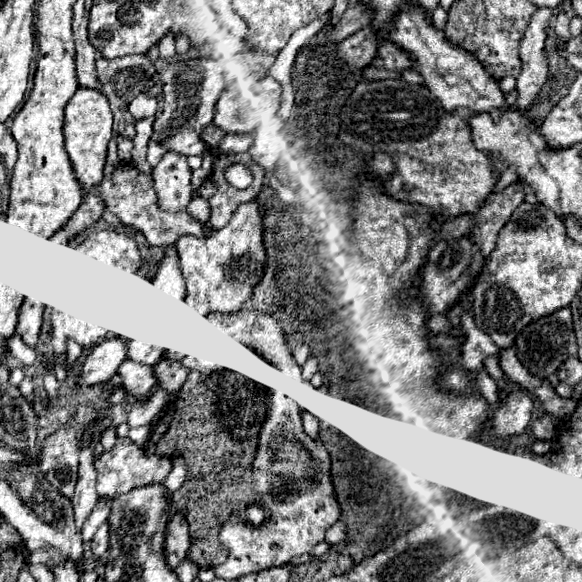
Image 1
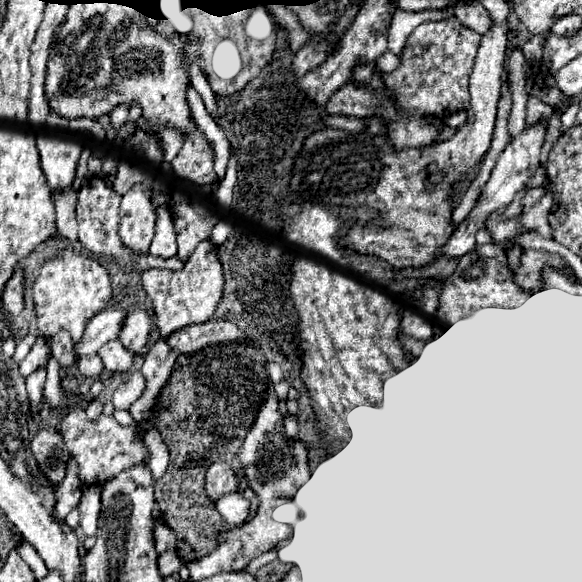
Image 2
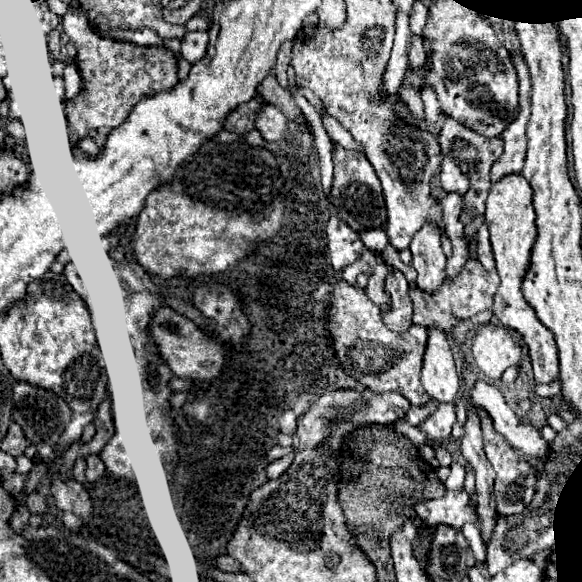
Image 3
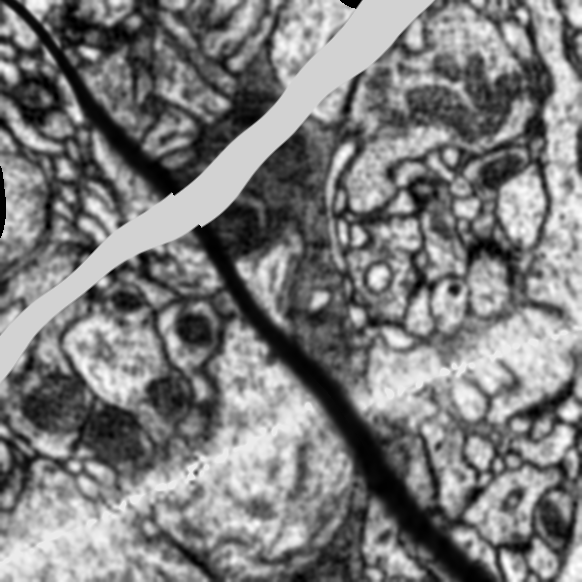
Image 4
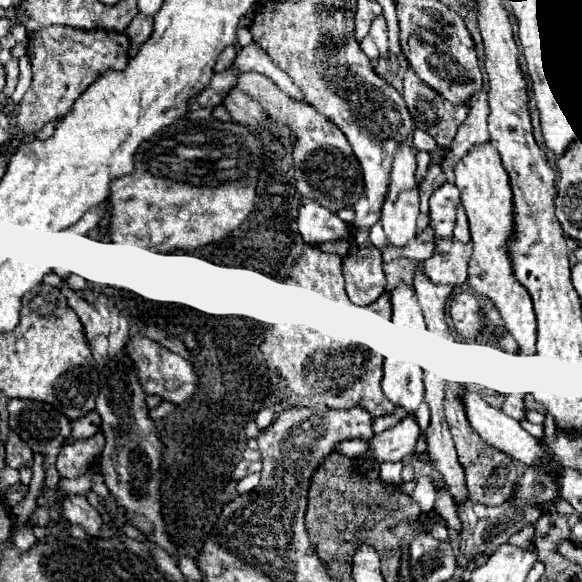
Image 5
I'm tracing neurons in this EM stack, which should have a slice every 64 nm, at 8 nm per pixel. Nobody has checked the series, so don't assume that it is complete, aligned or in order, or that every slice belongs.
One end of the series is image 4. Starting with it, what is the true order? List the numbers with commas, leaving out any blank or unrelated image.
4, 2, 1, 3, 5

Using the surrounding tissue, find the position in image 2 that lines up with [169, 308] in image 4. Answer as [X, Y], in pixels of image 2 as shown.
[437, 277]

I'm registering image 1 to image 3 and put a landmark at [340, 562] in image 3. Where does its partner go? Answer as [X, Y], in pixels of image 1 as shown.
[247, 517]

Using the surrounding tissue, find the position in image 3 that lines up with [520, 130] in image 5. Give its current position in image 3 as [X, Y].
[556, 165]

